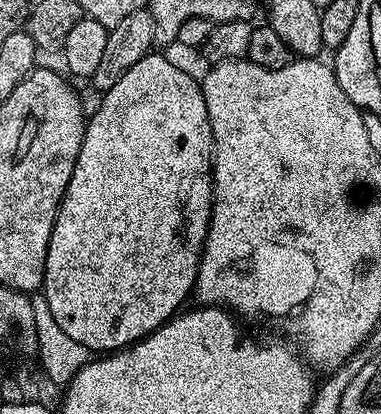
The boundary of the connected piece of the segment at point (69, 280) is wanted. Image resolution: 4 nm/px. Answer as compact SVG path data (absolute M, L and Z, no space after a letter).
M160 51L148 53L114 87L104 93L102 107L92 117L87 118L84 127L82 147L78 151L78 159L74 163L74 175L70 175L70 183L64 192L60 210L50 235L42 294L50 305L50 312L55 322L62 327L66 335L84 344L90 351L115 351L133 345L156 330L159 325L177 316L180 304L196 288L196 276L200 266L200 253L204 250L204 240L208 234L208 224L212 218L212 128L210 115L206 111L206 99L200 90L200 81L192 78L180 65L175 65Z

